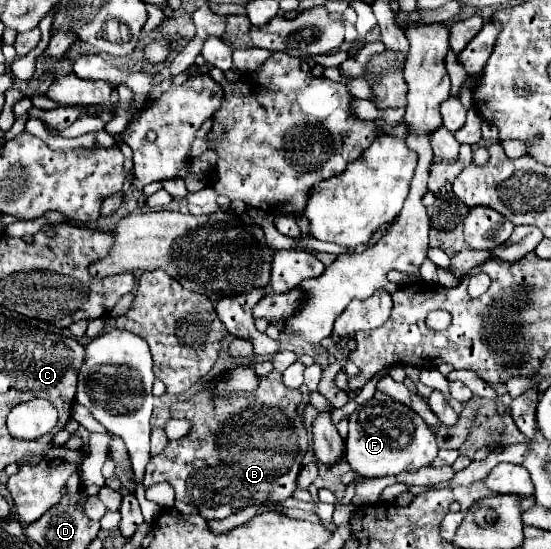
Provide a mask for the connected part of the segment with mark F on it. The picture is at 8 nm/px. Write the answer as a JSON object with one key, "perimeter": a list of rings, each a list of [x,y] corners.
{"perimeter":[[[372,397],[364,405],[360,405],[352,415],[350,415],[350,433],[346,439],[346,459],[354,471],[358,471],[364,477],[384,477],[384,475],[398,475],[402,471],[418,471],[420,467],[430,465],[436,455],[438,455],[438,445],[436,437],[430,431],[430,427],[418,417],[410,407],[394,401],[394,399],[376,399]]]}

